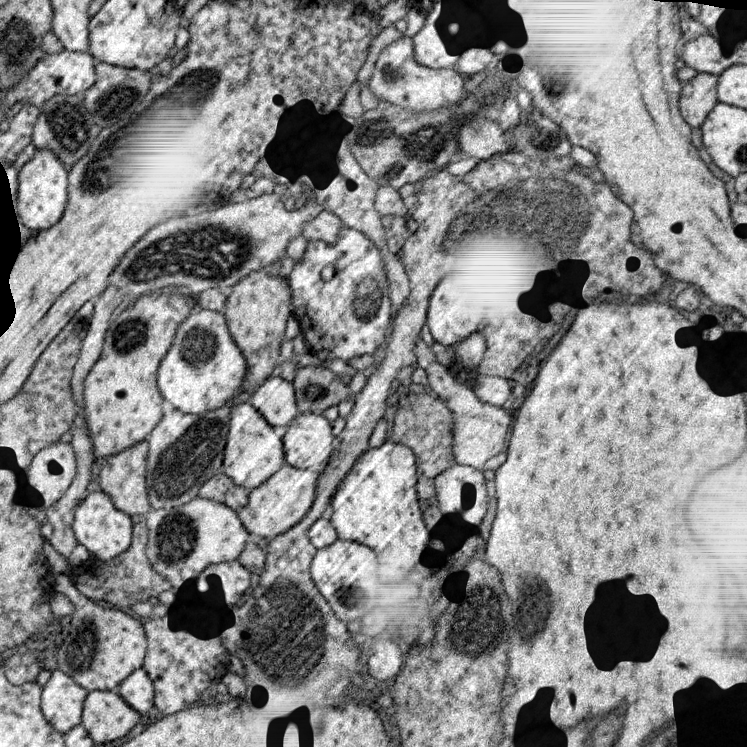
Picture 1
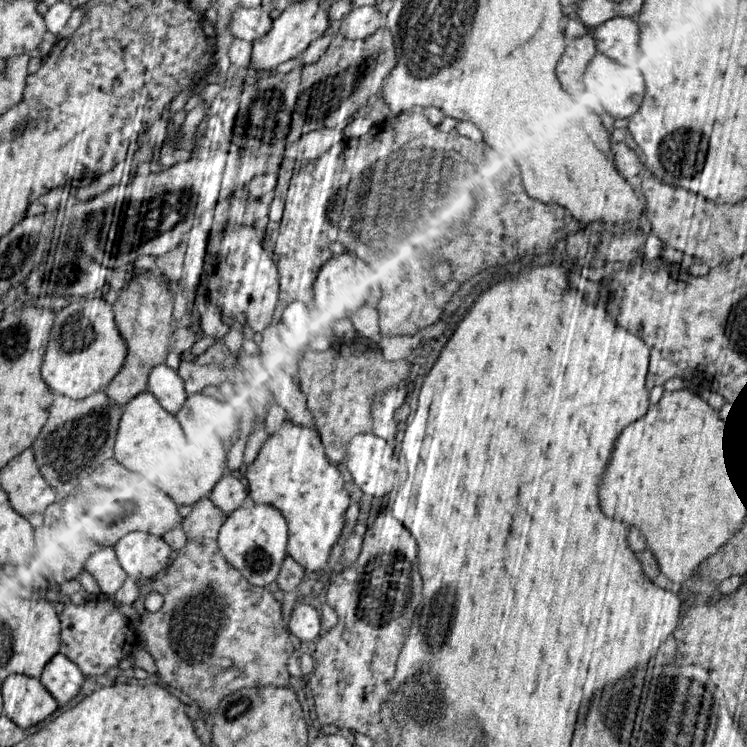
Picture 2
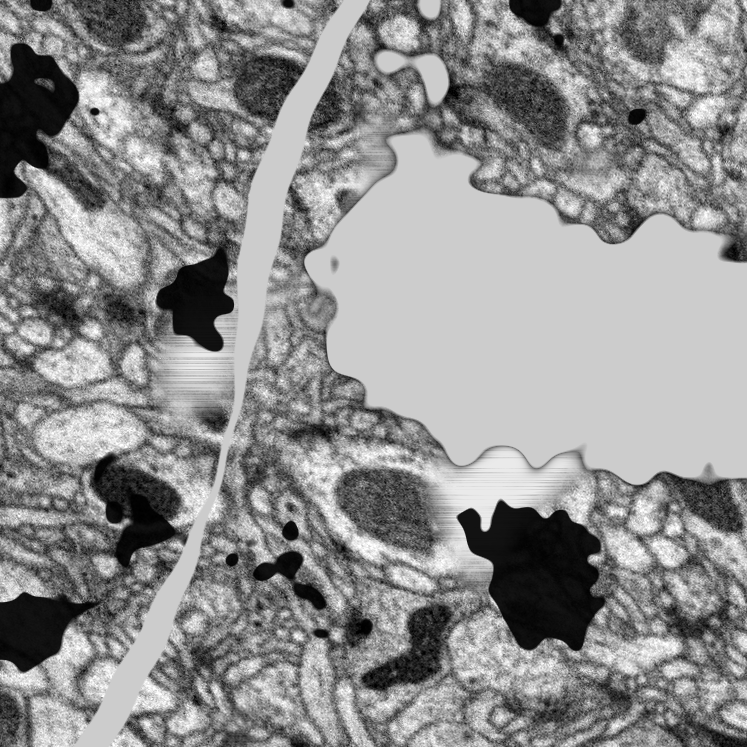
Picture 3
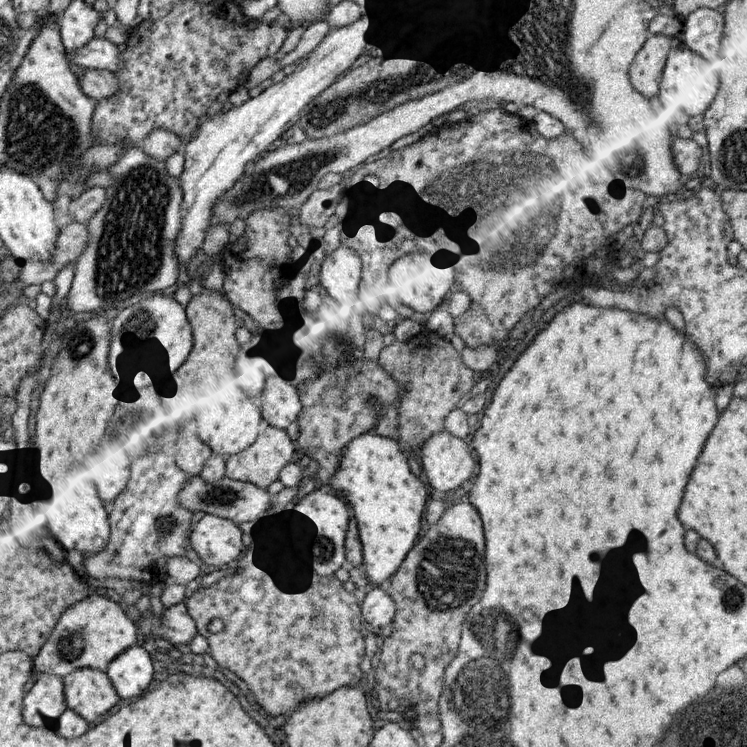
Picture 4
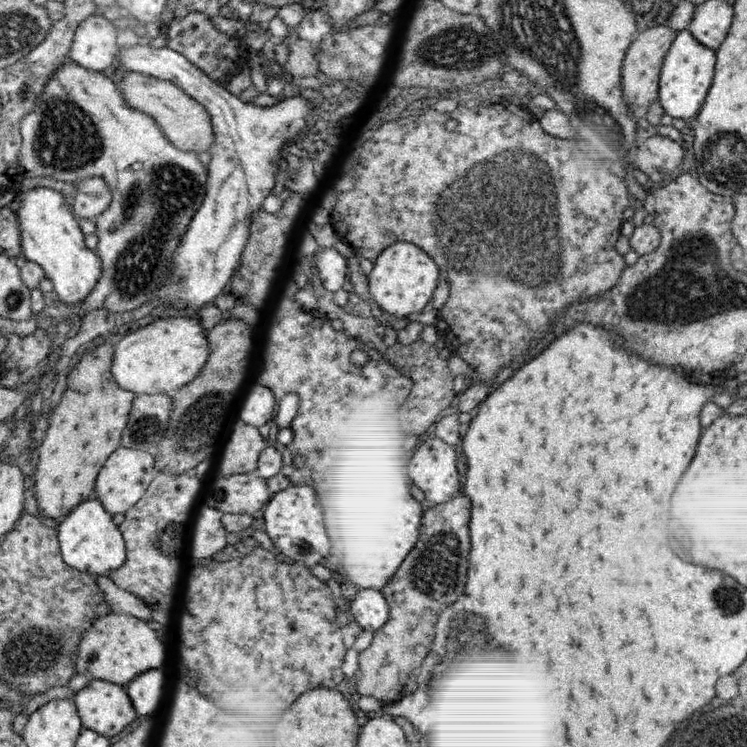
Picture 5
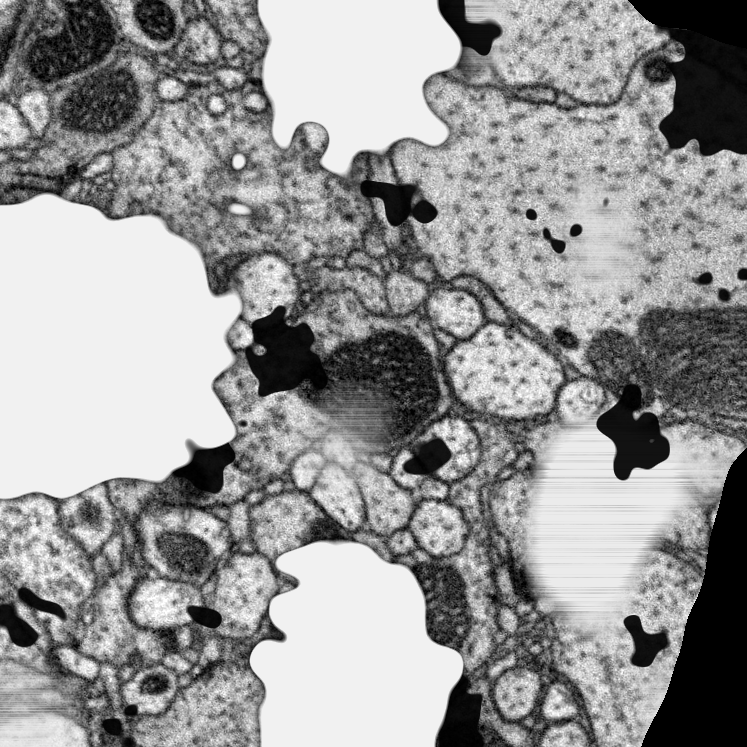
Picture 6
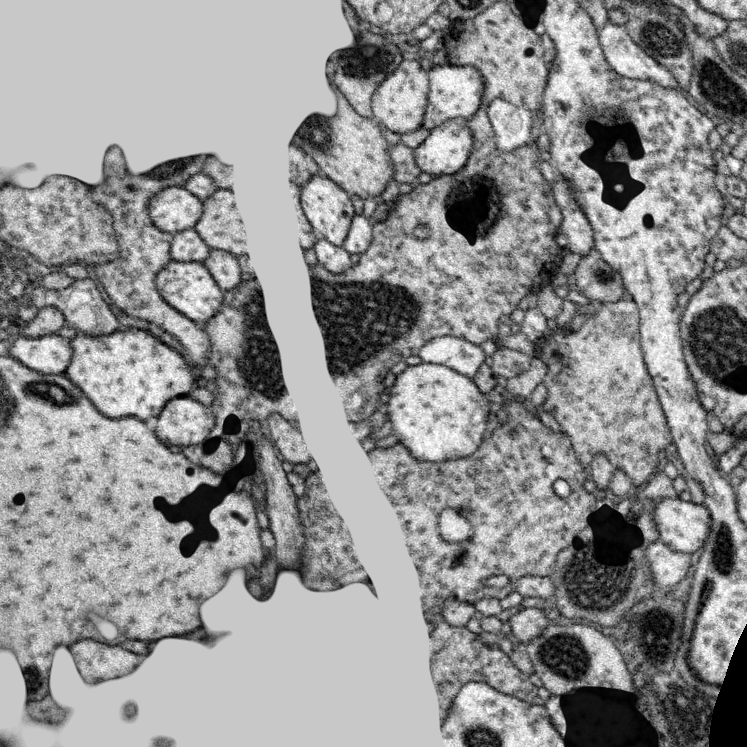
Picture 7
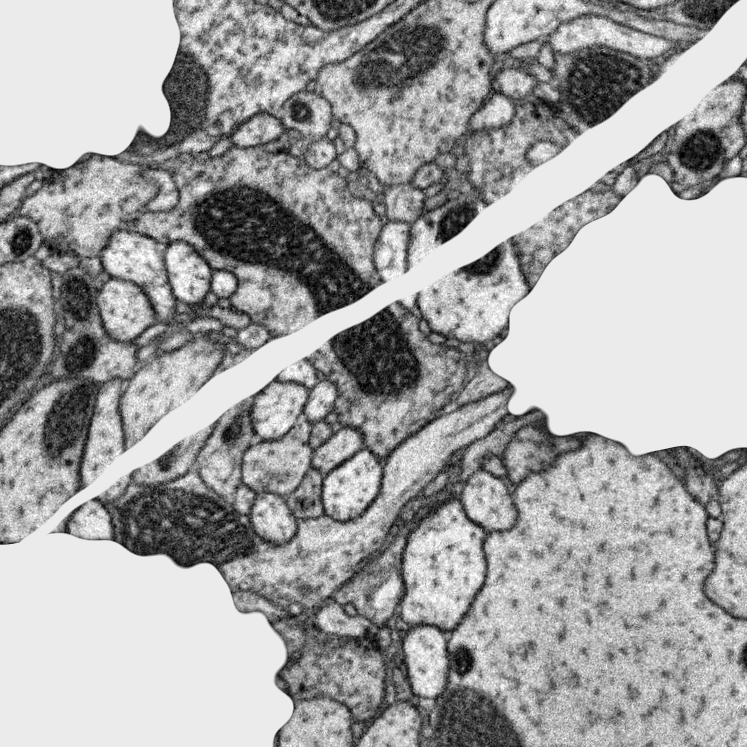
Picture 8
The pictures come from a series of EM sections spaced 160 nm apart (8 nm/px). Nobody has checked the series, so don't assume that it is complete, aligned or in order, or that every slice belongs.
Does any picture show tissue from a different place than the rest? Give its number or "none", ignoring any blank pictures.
3

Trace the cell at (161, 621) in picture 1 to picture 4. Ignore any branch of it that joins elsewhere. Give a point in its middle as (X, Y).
(175, 626)

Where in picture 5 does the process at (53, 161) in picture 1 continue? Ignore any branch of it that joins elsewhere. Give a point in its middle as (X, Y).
(49, 236)

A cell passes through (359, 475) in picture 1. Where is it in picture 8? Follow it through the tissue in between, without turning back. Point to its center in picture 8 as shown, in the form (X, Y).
(443, 563)

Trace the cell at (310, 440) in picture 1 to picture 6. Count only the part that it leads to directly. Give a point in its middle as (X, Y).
(338, 451)

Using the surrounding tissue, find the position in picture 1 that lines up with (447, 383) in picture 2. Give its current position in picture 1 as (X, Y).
(546, 425)

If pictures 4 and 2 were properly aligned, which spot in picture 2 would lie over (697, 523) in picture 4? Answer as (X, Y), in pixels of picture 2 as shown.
(631, 526)

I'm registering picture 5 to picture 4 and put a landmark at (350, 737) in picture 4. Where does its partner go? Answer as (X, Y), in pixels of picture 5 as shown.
(332, 737)

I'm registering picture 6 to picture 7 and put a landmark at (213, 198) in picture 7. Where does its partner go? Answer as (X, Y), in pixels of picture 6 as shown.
(401, 528)

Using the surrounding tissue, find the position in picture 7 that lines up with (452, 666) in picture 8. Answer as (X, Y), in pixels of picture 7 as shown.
(15, 381)

